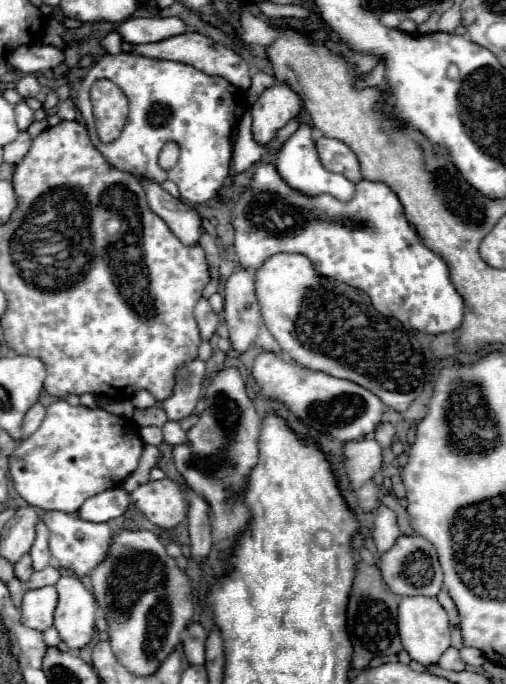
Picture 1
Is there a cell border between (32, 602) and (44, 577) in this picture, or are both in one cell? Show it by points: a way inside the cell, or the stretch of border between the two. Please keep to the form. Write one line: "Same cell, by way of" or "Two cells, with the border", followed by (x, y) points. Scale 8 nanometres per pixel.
Two cells, with the border (26, 588), (36, 590), (39, 588), (43, 588), (43, 586), (55, 585)

